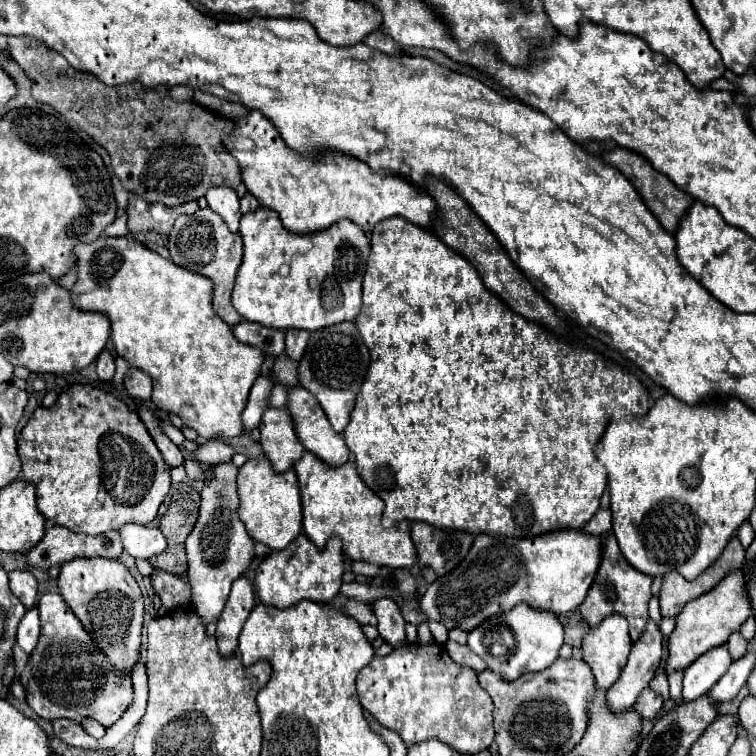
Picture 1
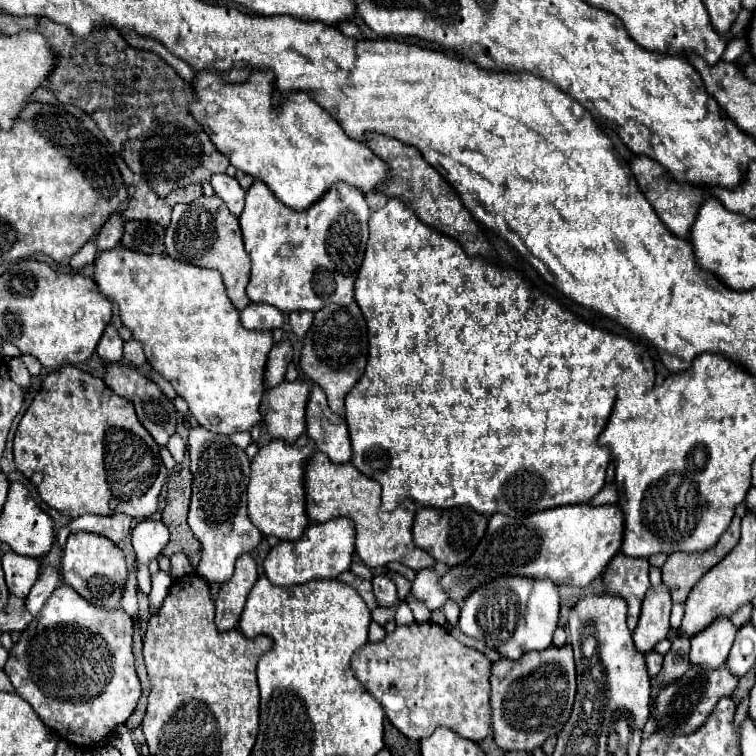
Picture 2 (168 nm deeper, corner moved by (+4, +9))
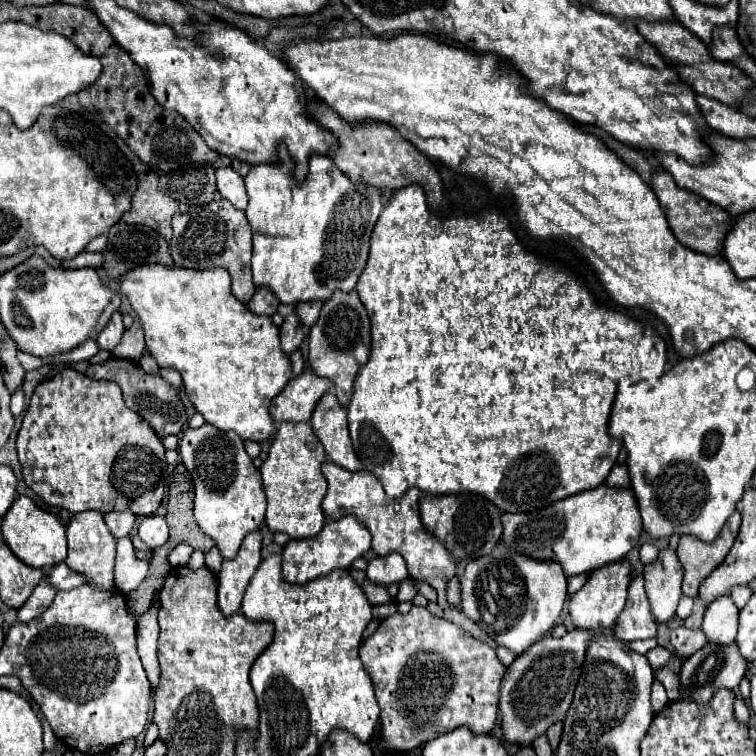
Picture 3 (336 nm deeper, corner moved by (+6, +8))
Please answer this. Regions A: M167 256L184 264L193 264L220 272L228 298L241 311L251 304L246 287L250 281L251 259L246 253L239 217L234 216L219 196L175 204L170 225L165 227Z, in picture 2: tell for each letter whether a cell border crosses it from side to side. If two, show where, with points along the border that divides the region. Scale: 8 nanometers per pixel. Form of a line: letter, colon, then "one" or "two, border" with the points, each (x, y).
A: one

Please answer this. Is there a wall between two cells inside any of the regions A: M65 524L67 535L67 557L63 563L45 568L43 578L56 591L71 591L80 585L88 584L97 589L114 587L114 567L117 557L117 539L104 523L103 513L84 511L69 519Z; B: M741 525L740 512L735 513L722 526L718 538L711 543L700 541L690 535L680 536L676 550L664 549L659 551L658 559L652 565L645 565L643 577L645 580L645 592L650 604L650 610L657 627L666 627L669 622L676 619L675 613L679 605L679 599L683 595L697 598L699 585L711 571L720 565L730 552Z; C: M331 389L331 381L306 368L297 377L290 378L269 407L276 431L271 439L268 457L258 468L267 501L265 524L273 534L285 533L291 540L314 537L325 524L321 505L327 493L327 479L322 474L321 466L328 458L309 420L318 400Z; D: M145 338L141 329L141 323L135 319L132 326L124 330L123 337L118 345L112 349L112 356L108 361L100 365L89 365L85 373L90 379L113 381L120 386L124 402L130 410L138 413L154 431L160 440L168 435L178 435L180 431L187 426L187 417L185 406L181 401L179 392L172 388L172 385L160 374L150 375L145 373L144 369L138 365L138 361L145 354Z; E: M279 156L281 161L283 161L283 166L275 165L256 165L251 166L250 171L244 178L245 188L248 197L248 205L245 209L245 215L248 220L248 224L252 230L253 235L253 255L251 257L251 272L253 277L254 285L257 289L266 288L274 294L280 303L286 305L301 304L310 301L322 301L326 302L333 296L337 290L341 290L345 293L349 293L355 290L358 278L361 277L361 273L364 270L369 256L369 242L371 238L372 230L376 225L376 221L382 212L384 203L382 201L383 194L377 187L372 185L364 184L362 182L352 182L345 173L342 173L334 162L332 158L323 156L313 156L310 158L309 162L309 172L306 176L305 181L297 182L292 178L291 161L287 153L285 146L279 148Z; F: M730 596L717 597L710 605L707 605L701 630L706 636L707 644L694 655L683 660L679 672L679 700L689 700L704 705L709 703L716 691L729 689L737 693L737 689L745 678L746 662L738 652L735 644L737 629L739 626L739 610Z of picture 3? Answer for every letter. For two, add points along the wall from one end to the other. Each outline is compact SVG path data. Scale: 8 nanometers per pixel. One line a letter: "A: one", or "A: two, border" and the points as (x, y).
A: two, border (63, 563), (82, 576), (85, 583)
B: two, border (675, 550), (677, 561), (682, 569), (680, 590), (683, 593)
C: two, border (308, 422), (285, 421), (279, 422), (276, 425)
D: two, border (112, 356), (124, 358), (136, 362)
E: one
F: two, border (734, 643), (731, 642), (727, 645), (707, 644)

